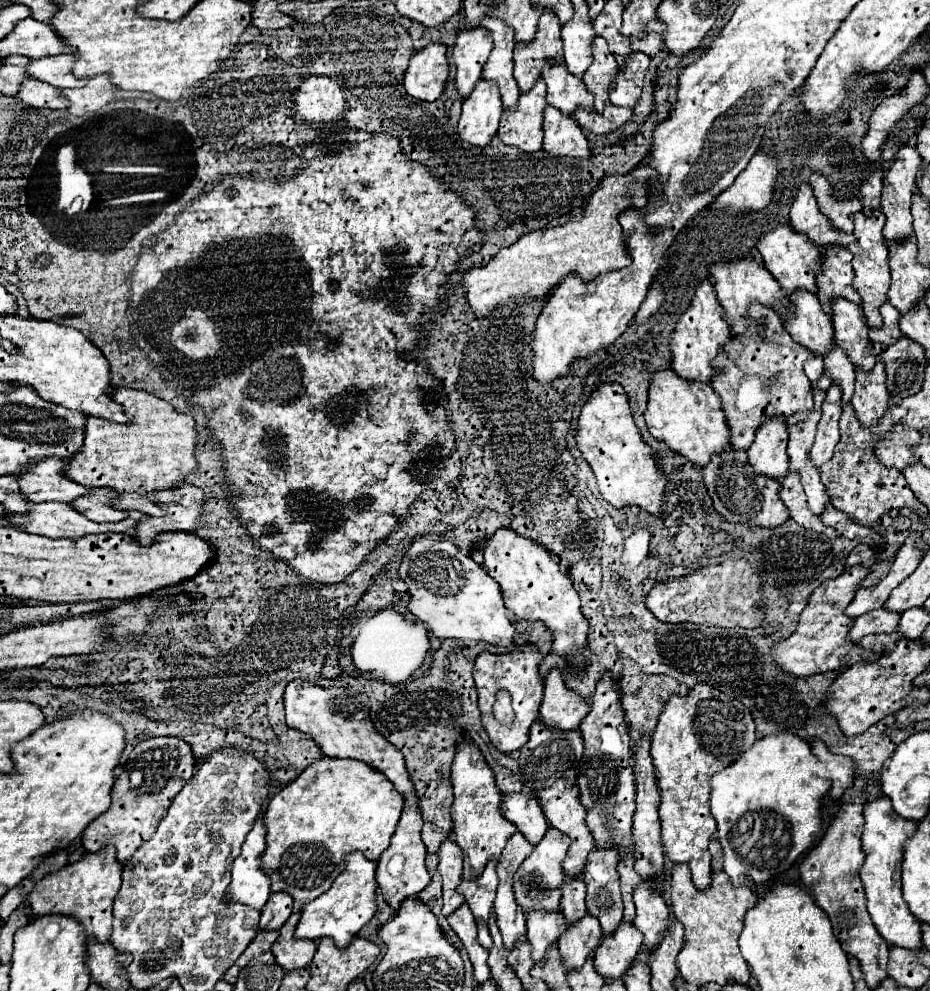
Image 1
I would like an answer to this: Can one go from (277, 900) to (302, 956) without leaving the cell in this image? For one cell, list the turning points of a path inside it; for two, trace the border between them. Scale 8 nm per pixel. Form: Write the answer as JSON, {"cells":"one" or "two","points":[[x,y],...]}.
{"cells":"two","points":[[279,931],[286,923],[286,920],[293,914],[293,911],[297,909]]}

